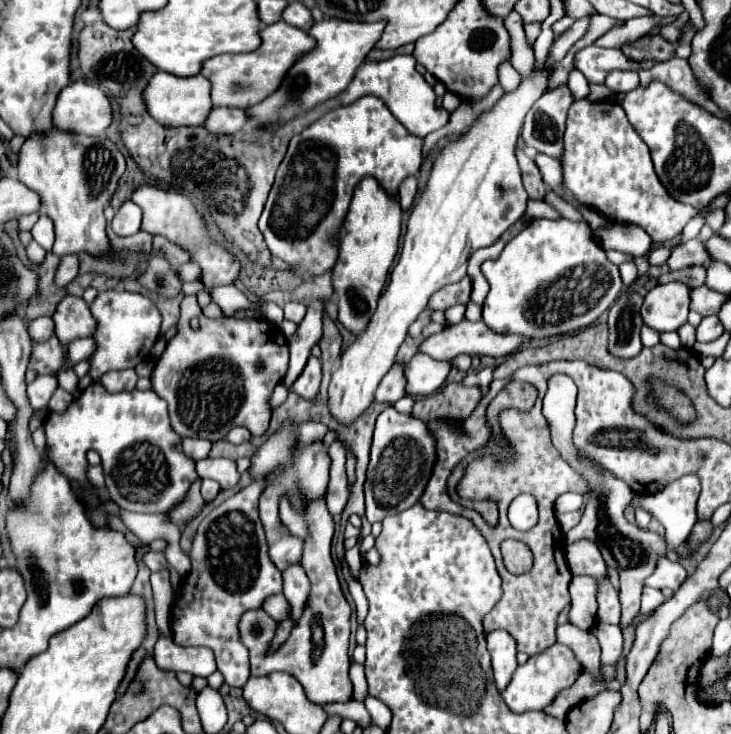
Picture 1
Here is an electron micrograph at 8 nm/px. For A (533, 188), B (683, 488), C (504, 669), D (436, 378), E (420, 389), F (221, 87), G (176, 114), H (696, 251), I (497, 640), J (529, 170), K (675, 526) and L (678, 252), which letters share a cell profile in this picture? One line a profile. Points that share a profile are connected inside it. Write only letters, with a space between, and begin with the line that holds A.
A J
B K
C I
D E
F
G
H L

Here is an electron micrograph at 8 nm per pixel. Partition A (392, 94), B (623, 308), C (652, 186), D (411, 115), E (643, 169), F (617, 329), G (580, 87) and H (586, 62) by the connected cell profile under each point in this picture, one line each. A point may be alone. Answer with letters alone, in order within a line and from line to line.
A D
B F
C E
G
H

